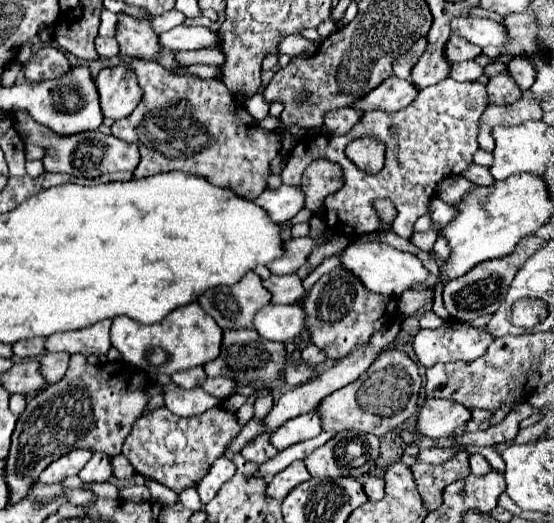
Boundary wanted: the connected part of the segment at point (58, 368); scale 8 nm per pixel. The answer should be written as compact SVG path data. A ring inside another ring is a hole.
M46 352L40 358L40 374L46 384L56 384L60 382L60 378L64 378L68 368L68 358L70 354L64 354L64 352L56 352L56 354Z

